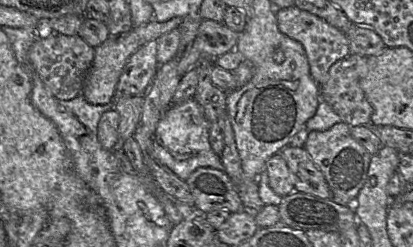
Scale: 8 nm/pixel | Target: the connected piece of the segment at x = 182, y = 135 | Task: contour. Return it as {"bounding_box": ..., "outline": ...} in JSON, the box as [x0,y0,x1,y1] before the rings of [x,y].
{"bounding_box":[153,97,225,181],"outline":[[[194,97],[179,104],[172,104],[163,113],[153,135],[156,158],[184,181],[199,167],[225,171],[220,156],[211,148],[209,132],[210,124],[205,118],[203,108]]]}

